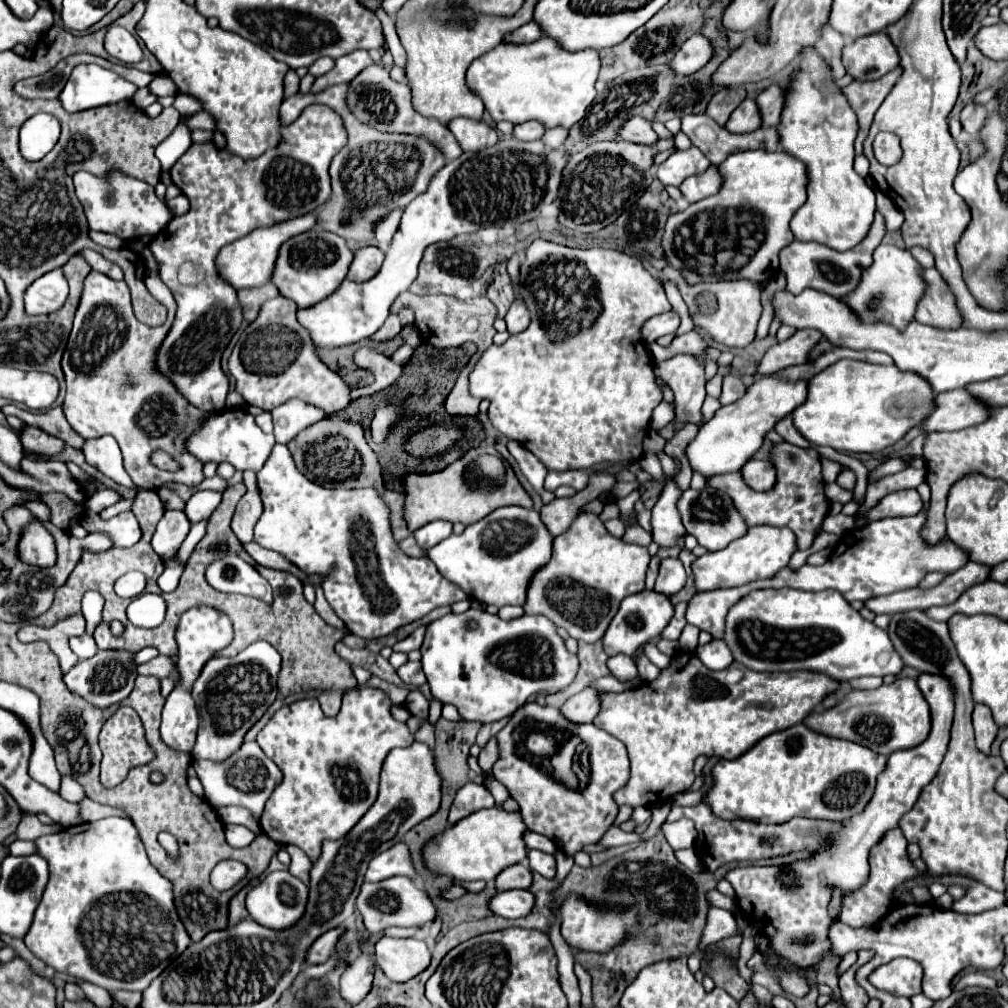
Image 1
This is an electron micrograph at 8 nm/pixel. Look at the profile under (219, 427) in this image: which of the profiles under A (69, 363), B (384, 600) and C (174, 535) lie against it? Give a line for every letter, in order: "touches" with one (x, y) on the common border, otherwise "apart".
A: touches (193, 434)
B: touches (267, 458)
C: apart

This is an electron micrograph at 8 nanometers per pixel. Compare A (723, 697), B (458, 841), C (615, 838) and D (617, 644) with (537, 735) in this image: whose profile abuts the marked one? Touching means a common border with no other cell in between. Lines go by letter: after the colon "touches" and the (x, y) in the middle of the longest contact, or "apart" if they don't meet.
A: touches (627, 755)
B: touches (522, 819)
C: touches (604, 834)
D: apart

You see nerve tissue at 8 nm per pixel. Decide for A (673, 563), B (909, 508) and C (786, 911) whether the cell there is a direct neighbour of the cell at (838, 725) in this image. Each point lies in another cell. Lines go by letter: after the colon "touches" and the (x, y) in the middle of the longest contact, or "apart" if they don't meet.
A: apart
B: apart
C: touches (929, 717)

